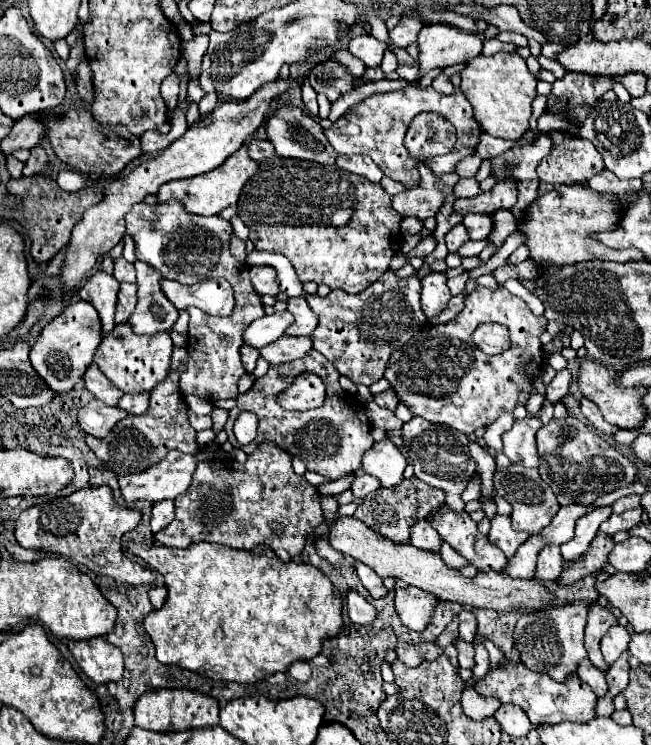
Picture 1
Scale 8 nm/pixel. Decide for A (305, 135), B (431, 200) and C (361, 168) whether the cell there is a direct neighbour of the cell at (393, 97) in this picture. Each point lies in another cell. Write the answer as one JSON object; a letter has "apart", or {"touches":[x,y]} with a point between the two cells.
{"A":{"touches":[330,144]},"B":{"touches":[437,175]},"C":{"touches":[368,157]}}

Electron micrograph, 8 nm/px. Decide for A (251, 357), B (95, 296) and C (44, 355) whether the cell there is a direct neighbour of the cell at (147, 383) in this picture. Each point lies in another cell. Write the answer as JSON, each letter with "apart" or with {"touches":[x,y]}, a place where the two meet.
{"A":"apart","B":{"touches":[111,331]},"C":{"touches":[96,348]}}

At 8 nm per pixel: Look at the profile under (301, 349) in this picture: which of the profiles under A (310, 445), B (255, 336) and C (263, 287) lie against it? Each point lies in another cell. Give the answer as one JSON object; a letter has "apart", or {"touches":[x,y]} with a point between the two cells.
{"A":{"touches":[292,360]},"B":{"touches":[272,342]},"C":"apart"}

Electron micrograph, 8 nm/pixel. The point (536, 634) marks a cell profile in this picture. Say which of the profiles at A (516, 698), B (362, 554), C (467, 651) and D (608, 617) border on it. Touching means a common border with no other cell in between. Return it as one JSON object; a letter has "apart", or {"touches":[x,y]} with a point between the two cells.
{"A":{"touches":[544,672]},"B":{"touches":[540,608]},"C":"apart","D":{"touches":[584,631]}}

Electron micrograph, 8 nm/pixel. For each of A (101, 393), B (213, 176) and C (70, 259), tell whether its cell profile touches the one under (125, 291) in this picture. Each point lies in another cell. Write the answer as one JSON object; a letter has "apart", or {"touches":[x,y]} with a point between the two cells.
{"A":"apart","B":"apart","C":"apart"}

